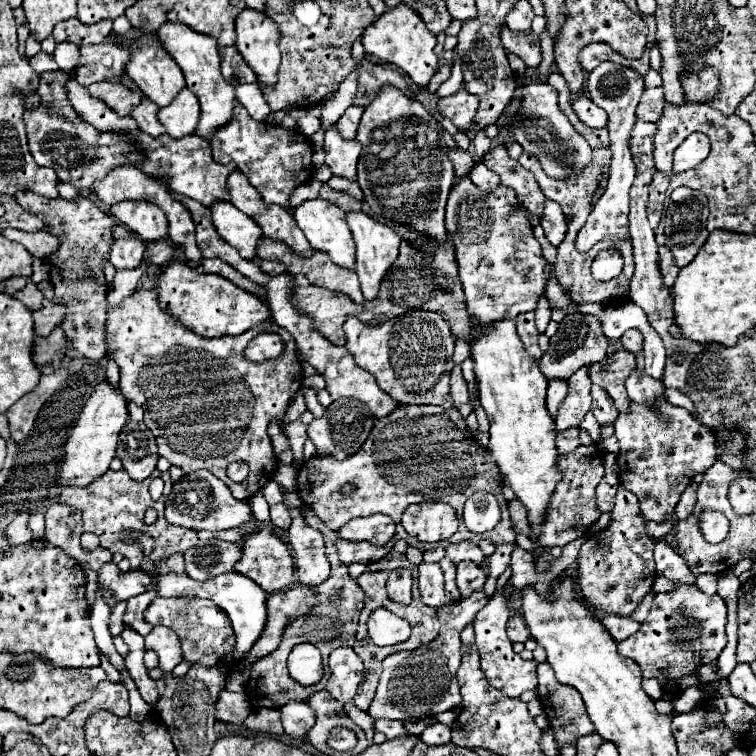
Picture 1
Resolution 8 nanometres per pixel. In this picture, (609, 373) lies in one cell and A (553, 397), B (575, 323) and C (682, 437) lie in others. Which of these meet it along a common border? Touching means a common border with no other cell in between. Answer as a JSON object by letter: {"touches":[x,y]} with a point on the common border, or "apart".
{"A":"apart","B":{"touches":[598,361]},"C":{"touches":[626,408]}}

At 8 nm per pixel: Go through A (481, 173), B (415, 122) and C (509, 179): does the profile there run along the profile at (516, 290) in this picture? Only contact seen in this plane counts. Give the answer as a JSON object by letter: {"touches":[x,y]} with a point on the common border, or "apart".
{"A":{"touches":[479,187]},"B":{"touches":[445,208]},"C":{"touches":[516,195]}}

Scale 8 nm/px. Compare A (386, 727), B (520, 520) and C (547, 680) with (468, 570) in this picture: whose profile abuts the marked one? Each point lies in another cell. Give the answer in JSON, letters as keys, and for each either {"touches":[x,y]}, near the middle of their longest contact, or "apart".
{"A":"apart","B":"apart","C":"apart"}

